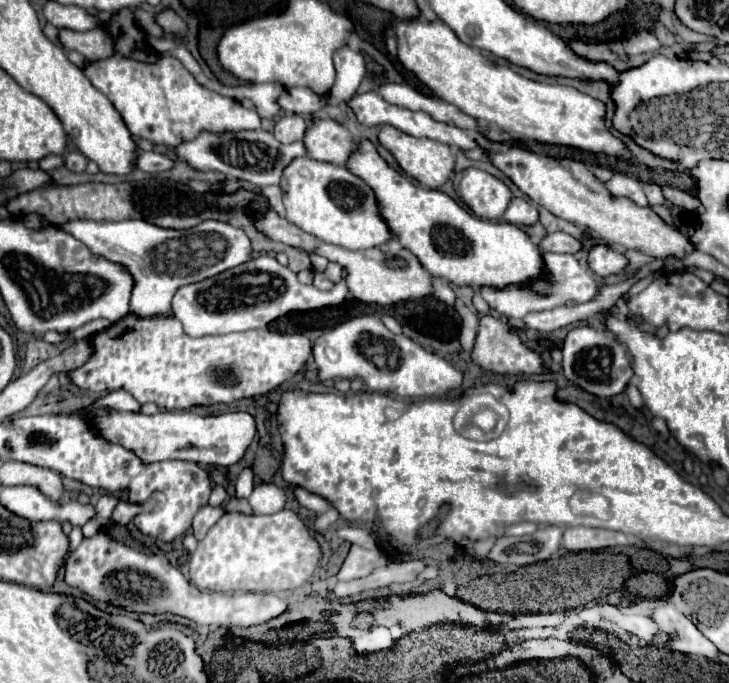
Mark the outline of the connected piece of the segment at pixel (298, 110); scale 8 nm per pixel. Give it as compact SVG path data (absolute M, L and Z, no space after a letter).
M285 88L277 98L281 110L291 114L311 114L321 110L327 100L325 96L315 94L311 88Z

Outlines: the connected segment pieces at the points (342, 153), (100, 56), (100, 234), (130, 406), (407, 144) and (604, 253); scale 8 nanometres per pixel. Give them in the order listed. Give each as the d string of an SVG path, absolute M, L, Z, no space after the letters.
M335 120L313 122L303 136L307 156L313 160L323 160L343 166L349 154L357 148L355 138L347 128Z
M59 30L61 42L69 50L81 52L89 62L105 60L113 54L113 40L105 30L89 30L89 32L73 32L73 30Z
M69 220L57 228L83 242L95 256L121 264L133 276L135 284L131 290L129 312L141 318L173 316L171 300L181 286L201 282L251 258L251 244L245 232L217 220L205 220L197 228L189 228L189 232L157 228L145 220L103 224L93 220Z
M125 390L109 392L107 396L99 398L93 406L107 406L107 408L113 408L113 410L139 410L139 402Z
M381 126L379 142L393 154L393 158L397 160L397 164L401 166L403 172L409 174L411 178L415 178L425 188L439 188L453 174L455 158L453 158L453 152L447 144L441 144L437 140L431 140L431 138L415 138L415 136L399 132L393 126Z
M595 246L589 252L589 266L599 276L619 274L627 266L627 258L619 250L613 250L609 246Z

